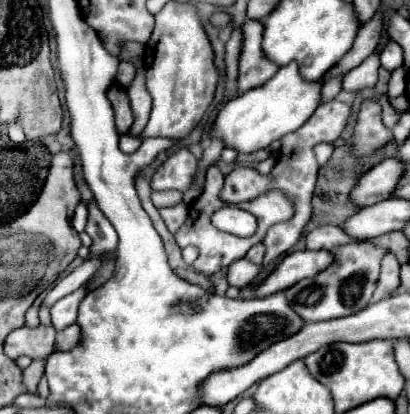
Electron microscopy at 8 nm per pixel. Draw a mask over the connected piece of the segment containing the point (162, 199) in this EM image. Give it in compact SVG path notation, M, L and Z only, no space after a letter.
M152 192L152 202L156 208L176 206L182 202L182 194L180 192Z

